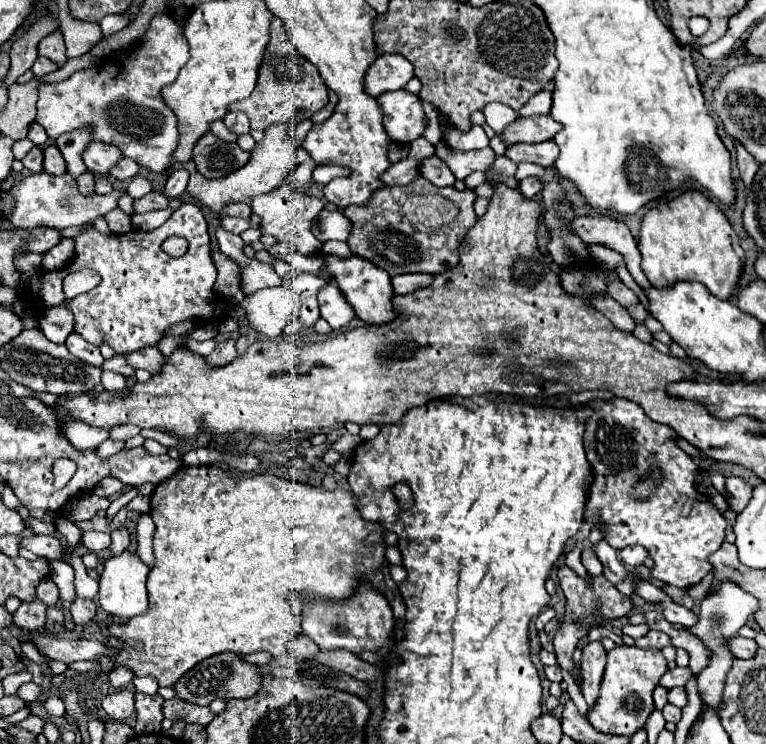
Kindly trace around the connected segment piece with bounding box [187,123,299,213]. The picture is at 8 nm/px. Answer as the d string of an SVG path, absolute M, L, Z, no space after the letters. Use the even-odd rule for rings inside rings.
M273 123L269 125L265 131L263 141L259 141L253 151L251 151L251 159L247 165L243 165L243 169L237 169L221 179L203 179L195 169L191 171L191 183L187 187L189 195L199 201L203 207L209 207L211 211L219 213L229 201L241 201L241 203L251 203L253 197L263 195L273 191L297 165L295 161L295 151L299 149L299 143L295 141L295 125L291 123Z

